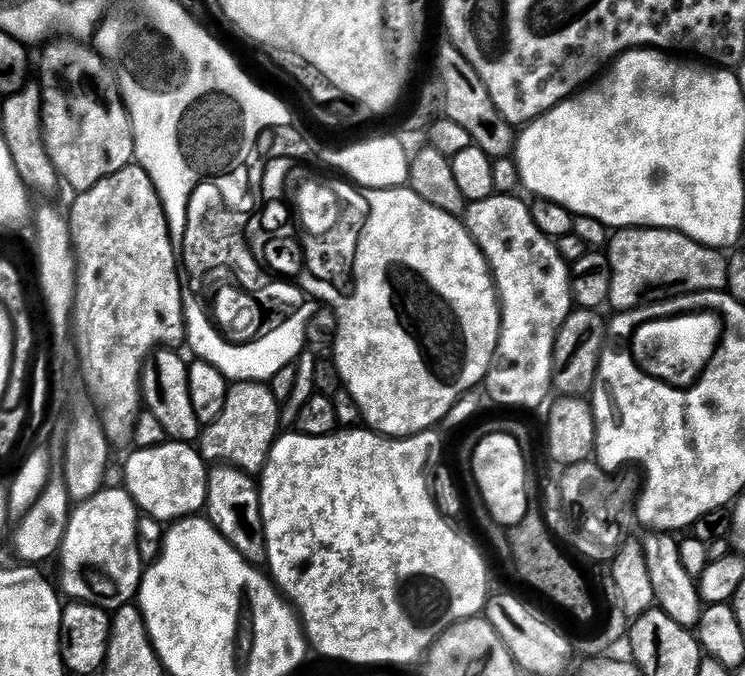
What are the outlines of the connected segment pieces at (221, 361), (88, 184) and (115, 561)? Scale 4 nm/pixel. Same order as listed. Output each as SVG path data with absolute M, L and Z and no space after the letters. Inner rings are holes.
M184 300L184 326L186 329L186 344L196 351L195 355L204 360L210 366L218 369L229 382L239 382L241 380L254 380L257 382L270 382L278 370L282 370L287 364L293 363L300 353L305 351L304 339L308 336L310 325L300 316L296 320L290 320L284 324L284 332L272 332L272 336L288 336L288 340L272 340L272 350L257 350L256 344L252 348L235 348L228 350L228 345L224 344L214 332L209 328L208 321L203 313L198 310L194 300Z
M76 38L68 39L72 40L50 41L40 56L40 119L44 122L44 145L61 181L65 185L69 184L74 190L73 193L79 194L102 182L102 178L118 174L118 170L133 163L136 139L132 129L132 117L128 115L128 107L120 97L120 81L116 79L112 65L87 43Z
M105 486L100 489L98 494L94 494L89 500L79 501L73 508L76 509L74 509L73 512L71 509L70 515L67 517L64 526L64 541L58 553L58 561L60 560L60 584L58 580L59 591L63 593L69 601L79 602L81 604L93 604L105 610L115 610L121 608L124 604L133 603L133 601L137 599L140 591L140 579L144 576L146 562L141 558L140 547L138 546L138 522L140 521L141 513L133 502L132 495L123 487L117 486L117 488L111 488L111 486Z

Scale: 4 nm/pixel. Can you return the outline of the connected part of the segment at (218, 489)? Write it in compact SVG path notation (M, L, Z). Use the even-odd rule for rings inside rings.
M221 464L209 471L206 519L222 534L222 538L226 538L226 542L230 542L230 546L234 546L234 550L238 550L238 554L242 554L242 558L257 566L267 565L260 490L249 473L232 468L229 464Z

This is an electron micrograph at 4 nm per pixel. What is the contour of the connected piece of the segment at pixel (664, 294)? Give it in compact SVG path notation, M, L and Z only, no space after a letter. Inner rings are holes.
M621 228L611 233L606 245L606 255L610 262L610 298L608 304L616 312L629 312L646 304L667 300L677 293L723 292L728 287L729 257L719 248L711 248L698 243L681 232L669 228Z

